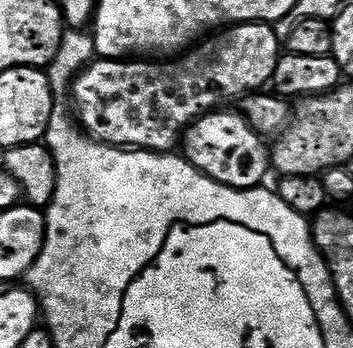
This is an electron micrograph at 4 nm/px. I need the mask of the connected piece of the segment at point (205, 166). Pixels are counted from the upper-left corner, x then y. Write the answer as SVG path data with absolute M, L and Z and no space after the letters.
M214 110L197 117L188 128L185 129L179 145L185 161L195 166L207 178L219 182L228 188L260 188L266 183L265 175L271 172L271 152L260 132L257 132L246 116L240 111L223 112Z

